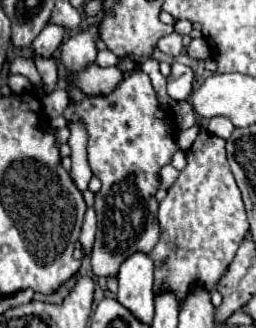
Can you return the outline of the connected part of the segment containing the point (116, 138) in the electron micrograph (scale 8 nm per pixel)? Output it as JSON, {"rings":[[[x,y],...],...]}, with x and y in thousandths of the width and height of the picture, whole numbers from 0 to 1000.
{"rings":[[[559,213],[480,220],[473,250],[426,287],[348,293],[293,329],[270,317],[246,354],[277,372],[285,348],[340,384],[355,518],[402,561],[371,604],[379,713],[355,768],[355,811],[379,841],[457,841],[480,787],[512,780],[527,762],[590,768],[621,738],[605,610],[621,561],[613,530],[699,457],[684,433],[684,360],[668,335],[629,323],[590,244]]]}

